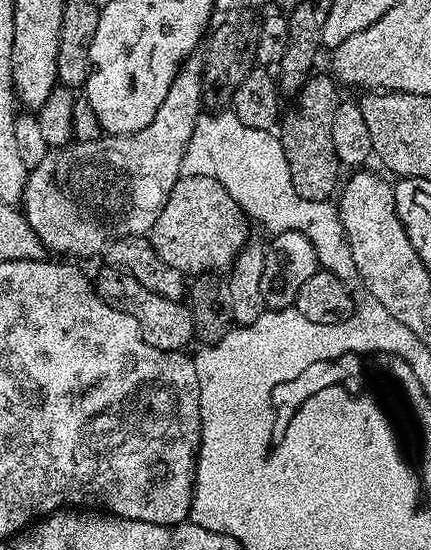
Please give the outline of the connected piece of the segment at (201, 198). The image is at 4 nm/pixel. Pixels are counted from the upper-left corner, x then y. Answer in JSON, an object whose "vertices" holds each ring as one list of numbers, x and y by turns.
{"vertices":[[183,175,174,184,154,228,150,241,154,252,170,268,178,268,185,276,199,276,213,272,224,272,231,267,236,257,244,251,250,241,248,235,250,219,244,210,210,176]]}

